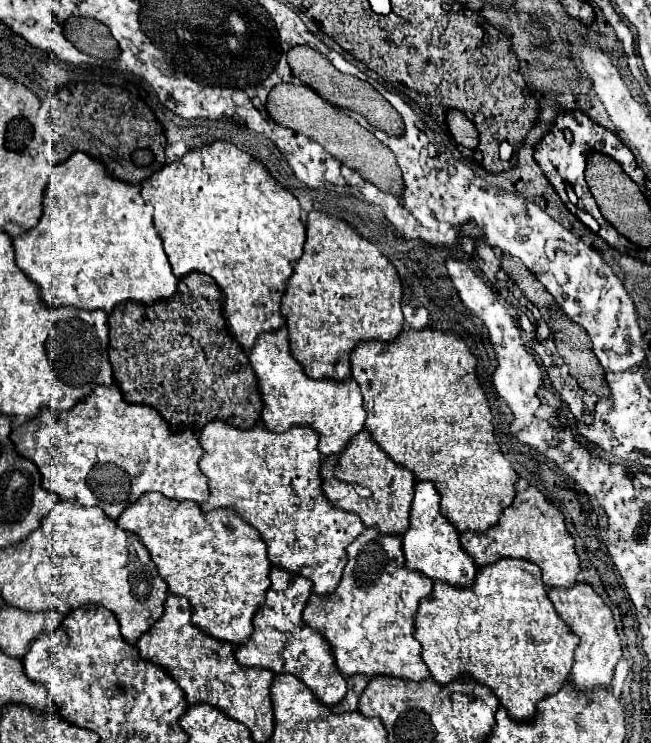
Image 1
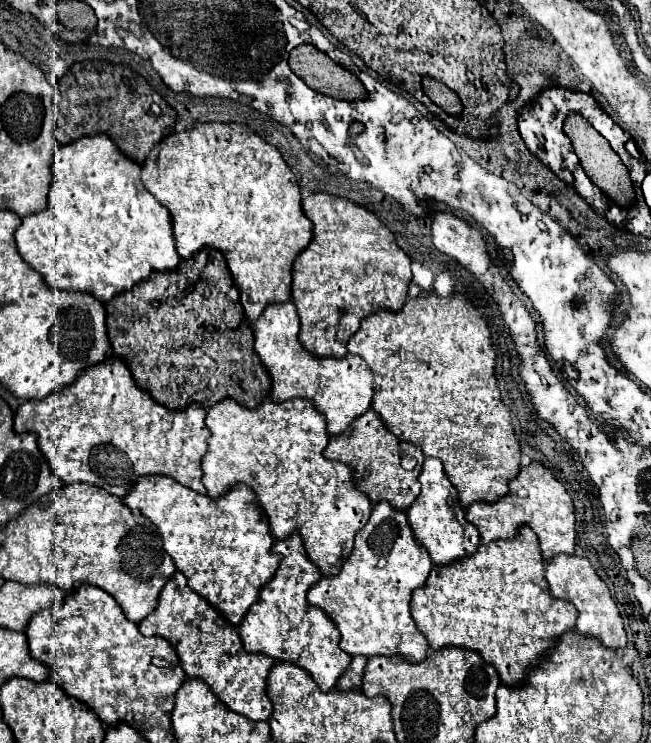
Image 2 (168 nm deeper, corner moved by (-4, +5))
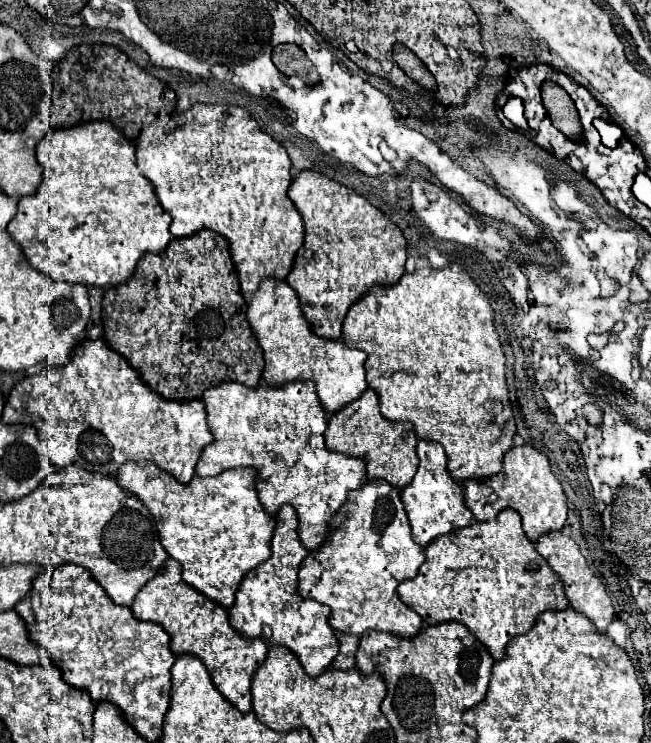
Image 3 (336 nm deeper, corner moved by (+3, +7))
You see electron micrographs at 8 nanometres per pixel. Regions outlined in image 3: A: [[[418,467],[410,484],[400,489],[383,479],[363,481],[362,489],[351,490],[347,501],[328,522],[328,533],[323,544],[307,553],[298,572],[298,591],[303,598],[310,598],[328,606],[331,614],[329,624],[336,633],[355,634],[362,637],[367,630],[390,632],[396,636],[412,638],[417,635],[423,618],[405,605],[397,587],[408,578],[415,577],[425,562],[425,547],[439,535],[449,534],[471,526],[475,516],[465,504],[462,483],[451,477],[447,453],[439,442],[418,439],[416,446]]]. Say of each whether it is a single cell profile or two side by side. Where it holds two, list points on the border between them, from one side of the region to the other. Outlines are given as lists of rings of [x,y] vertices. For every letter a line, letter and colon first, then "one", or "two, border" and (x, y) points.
A: two, border (401, 489), (399, 492), (400, 500), (406, 513), (411, 536), (424, 547)

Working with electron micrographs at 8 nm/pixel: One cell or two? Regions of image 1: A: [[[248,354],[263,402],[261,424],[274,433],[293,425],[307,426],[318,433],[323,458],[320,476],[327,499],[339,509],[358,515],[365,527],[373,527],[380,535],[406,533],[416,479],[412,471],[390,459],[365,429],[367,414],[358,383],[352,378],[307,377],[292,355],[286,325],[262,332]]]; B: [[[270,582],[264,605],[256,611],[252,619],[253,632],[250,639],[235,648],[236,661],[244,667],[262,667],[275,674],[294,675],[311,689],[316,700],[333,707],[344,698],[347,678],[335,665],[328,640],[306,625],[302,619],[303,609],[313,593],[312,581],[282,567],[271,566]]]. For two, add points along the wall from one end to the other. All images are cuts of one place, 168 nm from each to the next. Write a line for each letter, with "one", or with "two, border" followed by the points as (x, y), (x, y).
A: two, border (364, 429), (358, 432), (340, 452), (322, 457)
B: one

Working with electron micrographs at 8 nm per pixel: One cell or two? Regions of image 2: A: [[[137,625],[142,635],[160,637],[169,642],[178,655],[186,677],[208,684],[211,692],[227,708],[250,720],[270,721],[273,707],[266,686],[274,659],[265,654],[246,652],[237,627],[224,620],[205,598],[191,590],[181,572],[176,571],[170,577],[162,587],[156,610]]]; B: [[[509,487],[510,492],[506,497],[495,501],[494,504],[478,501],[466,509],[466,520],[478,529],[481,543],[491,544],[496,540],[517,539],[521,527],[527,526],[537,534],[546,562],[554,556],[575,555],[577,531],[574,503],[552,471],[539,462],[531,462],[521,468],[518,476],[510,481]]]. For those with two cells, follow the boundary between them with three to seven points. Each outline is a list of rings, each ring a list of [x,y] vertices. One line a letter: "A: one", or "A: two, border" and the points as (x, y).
A: one
B: one

